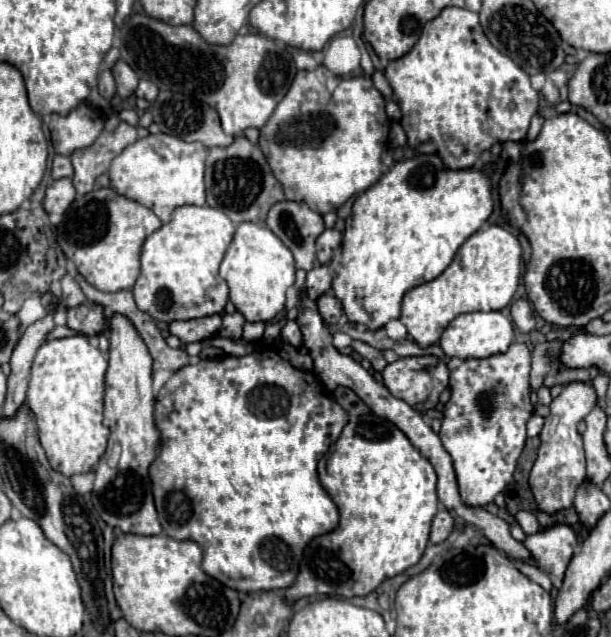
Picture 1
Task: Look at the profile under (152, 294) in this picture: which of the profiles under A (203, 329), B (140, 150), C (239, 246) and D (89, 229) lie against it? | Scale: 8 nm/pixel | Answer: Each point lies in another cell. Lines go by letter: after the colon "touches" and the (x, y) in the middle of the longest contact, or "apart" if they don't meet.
A: touches (195, 317)
B: touches (178, 207)
C: touches (222, 260)
D: touches (140, 254)

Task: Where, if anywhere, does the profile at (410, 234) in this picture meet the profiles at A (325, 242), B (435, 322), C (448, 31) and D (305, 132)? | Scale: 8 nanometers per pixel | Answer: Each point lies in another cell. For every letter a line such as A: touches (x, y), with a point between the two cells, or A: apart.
A: touches (336, 249)
B: touches (441, 273)
C: touches (443, 161)
D: touches (371, 185)

